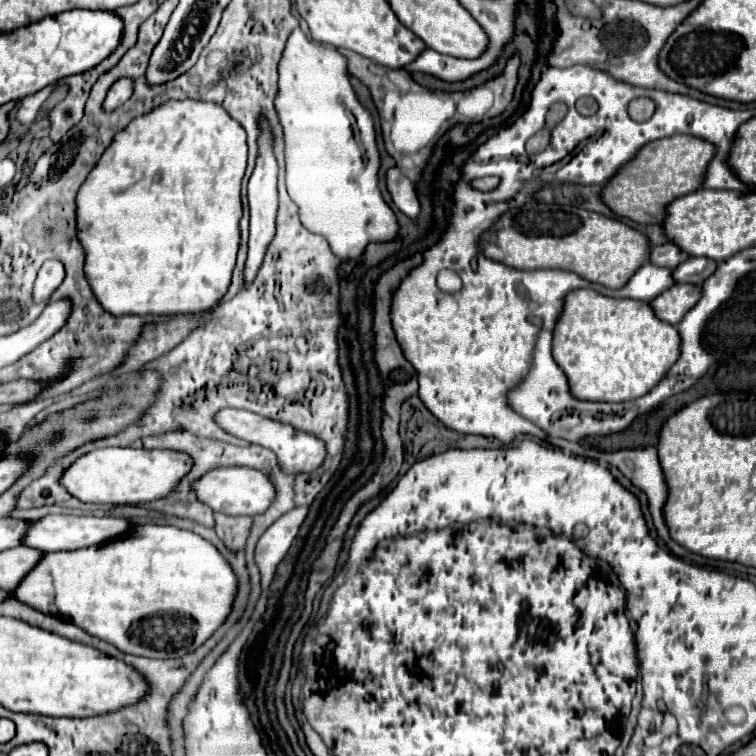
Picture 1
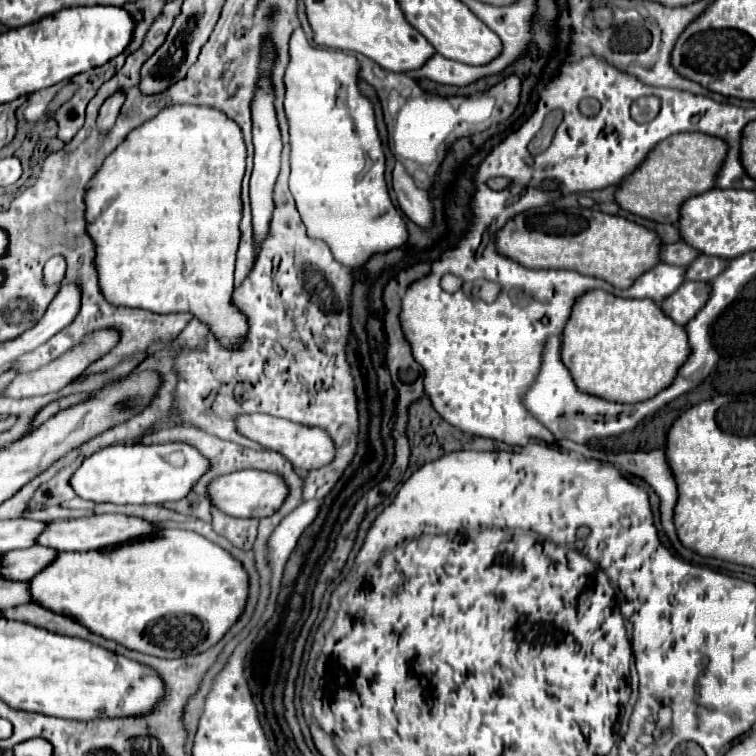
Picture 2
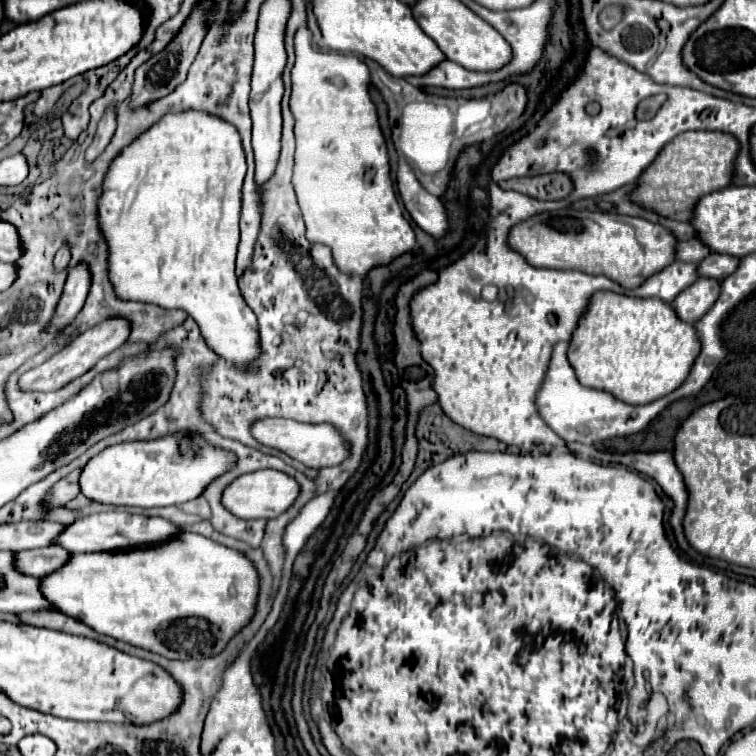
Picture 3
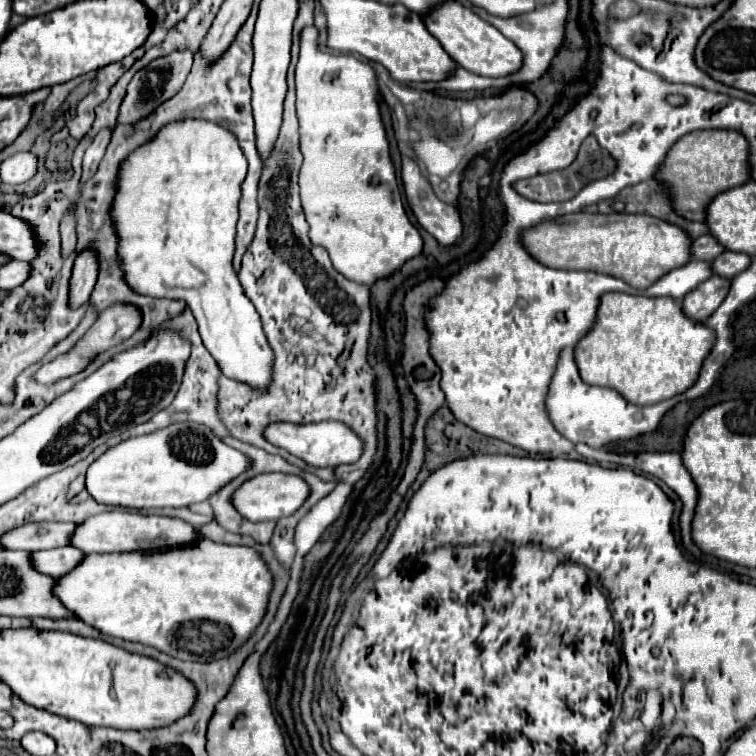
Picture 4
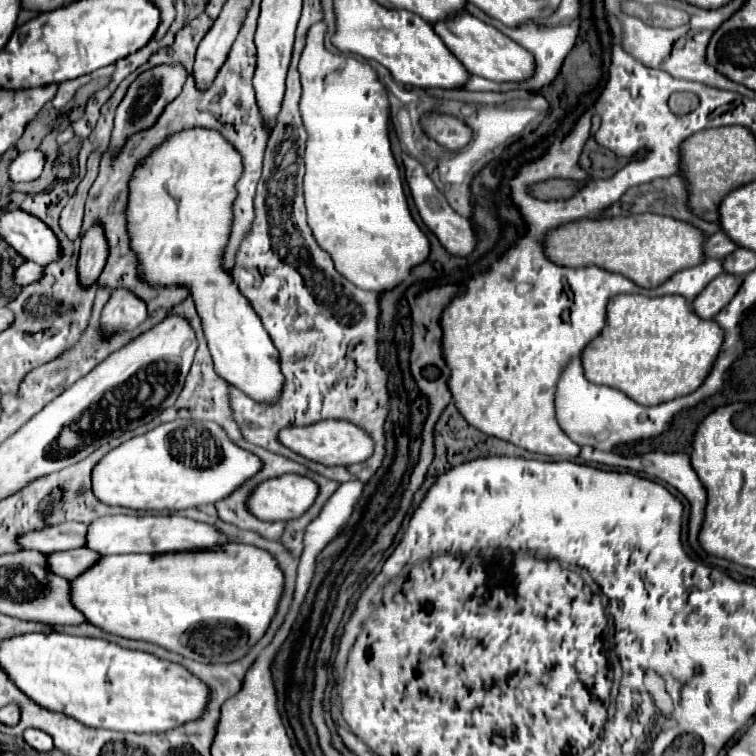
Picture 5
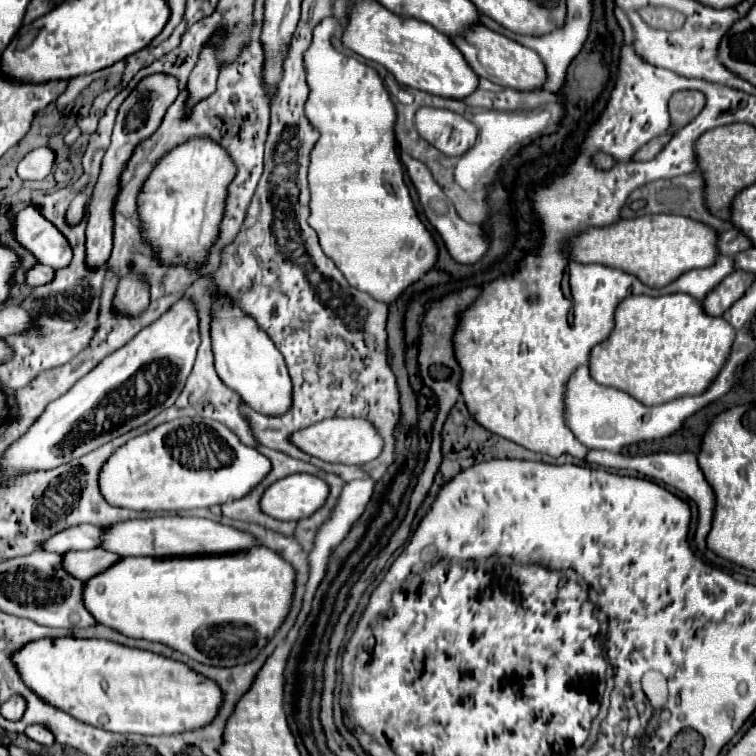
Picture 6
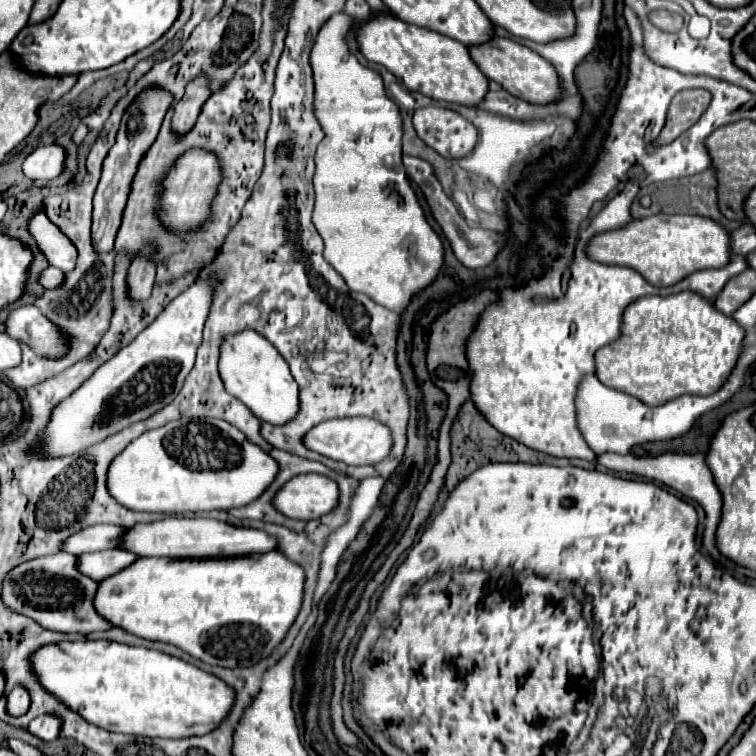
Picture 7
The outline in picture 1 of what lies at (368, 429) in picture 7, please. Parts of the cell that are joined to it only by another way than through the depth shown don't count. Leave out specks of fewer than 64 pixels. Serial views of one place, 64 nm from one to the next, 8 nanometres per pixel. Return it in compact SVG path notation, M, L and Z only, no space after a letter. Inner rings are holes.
M222 408L216 416L214 416L214 422L224 428L224 432L236 436L236 438L242 438L250 444L258 444L258 446L264 446L264 448L270 448L276 458L278 458L278 464L280 464L280 470L282 472L288 472L288 474L304 474L304 472L312 472L316 470L322 462L324 462L324 456L326 456L326 450L324 450L324 442L318 440L316 436L310 436L302 430L296 430L288 424L282 424L282 422L274 422L270 418L264 418L264 416L258 416L254 412L248 412L248 410L238 410L238 408Z

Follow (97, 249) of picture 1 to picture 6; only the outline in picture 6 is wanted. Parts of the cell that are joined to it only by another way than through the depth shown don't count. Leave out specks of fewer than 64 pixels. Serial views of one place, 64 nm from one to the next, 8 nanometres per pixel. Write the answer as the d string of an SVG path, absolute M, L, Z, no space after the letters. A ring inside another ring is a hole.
M208 136L188 138L156 162L156 168L140 190L136 206L142 224L140 234L162 264L183 264L191 268L206 264L208 252L220 236L228 184L234 176L236 164L232 156ZM222 292L214 294L212 302L212 354L214 366L220 380L240 394L244 402L248 402L256 412L268 416L284 414L292 404L292 382L286 370L286 362L282 354L276 350L270 336L252 320L236 300L224 296Z

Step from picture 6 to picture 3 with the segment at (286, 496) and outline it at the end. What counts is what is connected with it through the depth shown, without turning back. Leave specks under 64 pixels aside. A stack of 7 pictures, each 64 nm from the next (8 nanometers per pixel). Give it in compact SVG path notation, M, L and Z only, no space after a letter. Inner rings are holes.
M256 470L256 472L250 472L250 474L238 476L236 480L232 480L224 488L222 506L238 518L270 520L270 518L286 512L292 506L292 502L296 500L296 496L298 496L298 482L294 478L290 478L290 476L286 476L284 472L278 472L278 470Z

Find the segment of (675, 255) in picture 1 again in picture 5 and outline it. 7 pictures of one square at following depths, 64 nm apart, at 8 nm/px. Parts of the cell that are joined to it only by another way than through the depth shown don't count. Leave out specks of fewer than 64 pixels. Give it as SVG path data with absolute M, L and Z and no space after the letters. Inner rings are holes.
M716 232L716 234L707 237L704 243L704 258L723 260L724 256L732 253L732 250L736 250L736 246L722 232Z

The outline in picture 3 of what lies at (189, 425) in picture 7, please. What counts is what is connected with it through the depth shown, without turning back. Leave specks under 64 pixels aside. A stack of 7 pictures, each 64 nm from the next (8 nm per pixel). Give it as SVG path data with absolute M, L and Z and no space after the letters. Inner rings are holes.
M182 430L156 440L124 442L104 448L88 460L78 484L86 498L102 504L138 508L174 506L198 498L208 482L234 466L234 462L236 456L212 448L198 432L188 434Z

